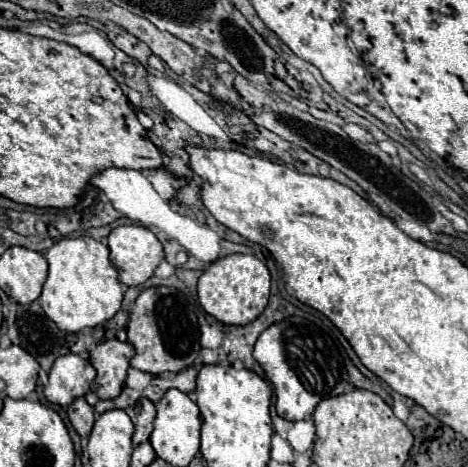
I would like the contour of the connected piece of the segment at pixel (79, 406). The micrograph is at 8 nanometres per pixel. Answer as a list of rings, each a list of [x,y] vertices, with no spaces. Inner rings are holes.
[[[79,397],[67,407],[67,415],[69,415],[71,425],[75,427],[75,431],[81,435],[81,439],[85,443],[91,429],[93,429],[93,421],[95,421],[93,407],[89,407],[89,403],[83,397]]]

